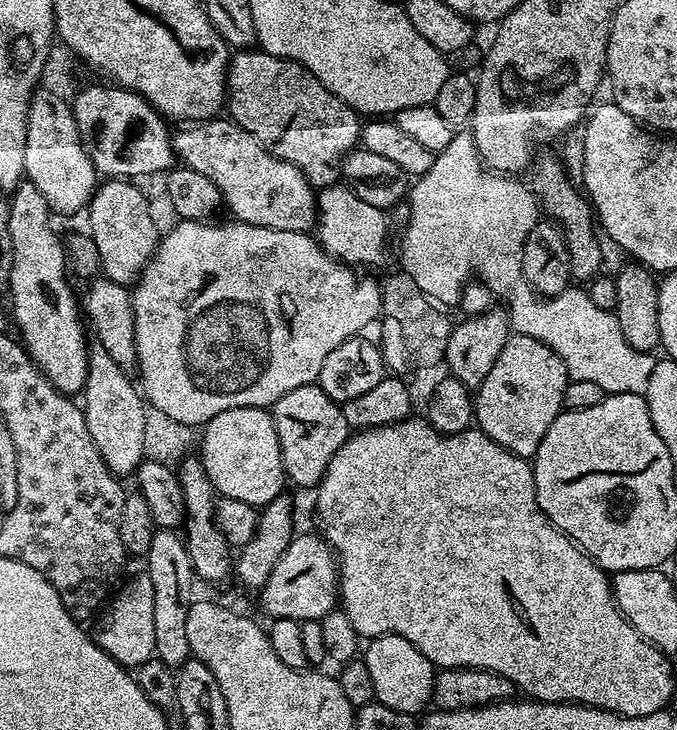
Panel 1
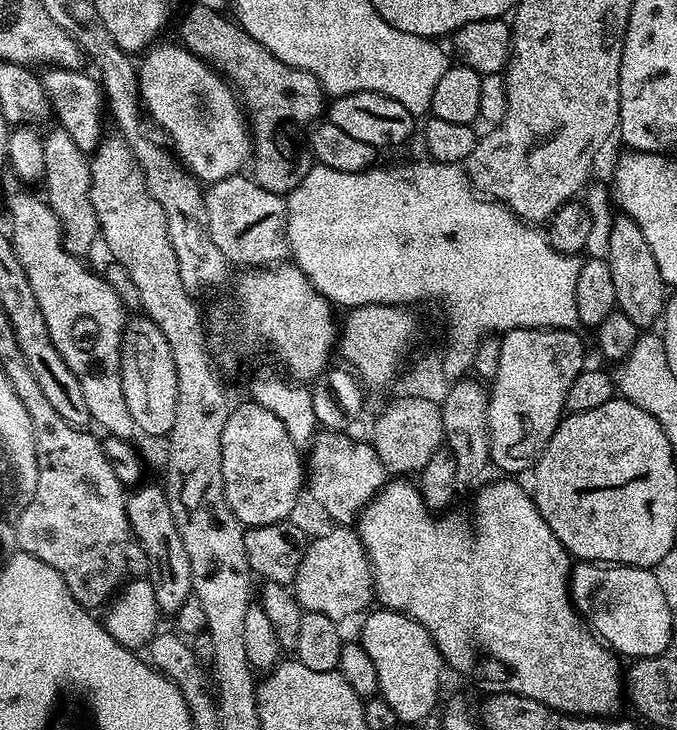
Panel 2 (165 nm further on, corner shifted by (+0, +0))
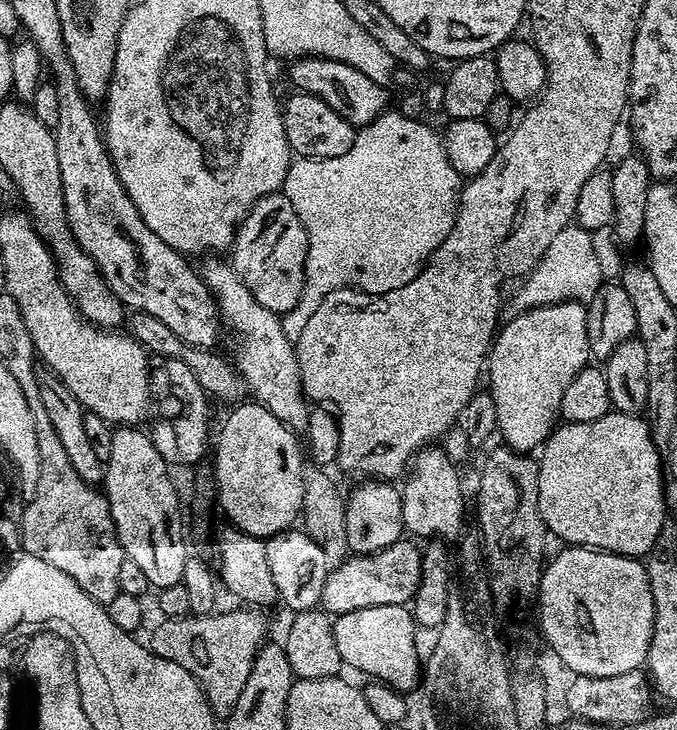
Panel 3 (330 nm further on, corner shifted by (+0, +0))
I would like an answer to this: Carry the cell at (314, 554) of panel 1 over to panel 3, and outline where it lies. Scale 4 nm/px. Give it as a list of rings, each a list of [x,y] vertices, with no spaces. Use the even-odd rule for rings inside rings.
[[[401,538],[386,546],[386,550],[369,556],[352,554],[347,560],[335,565],[322,586],[320,602],[323,611],[338,617],[350,614],[350,610],[366,610],[370,606],[407,605],[418,590],[422,574],[421,549],[415,548],[411,542],[411,539]]]

